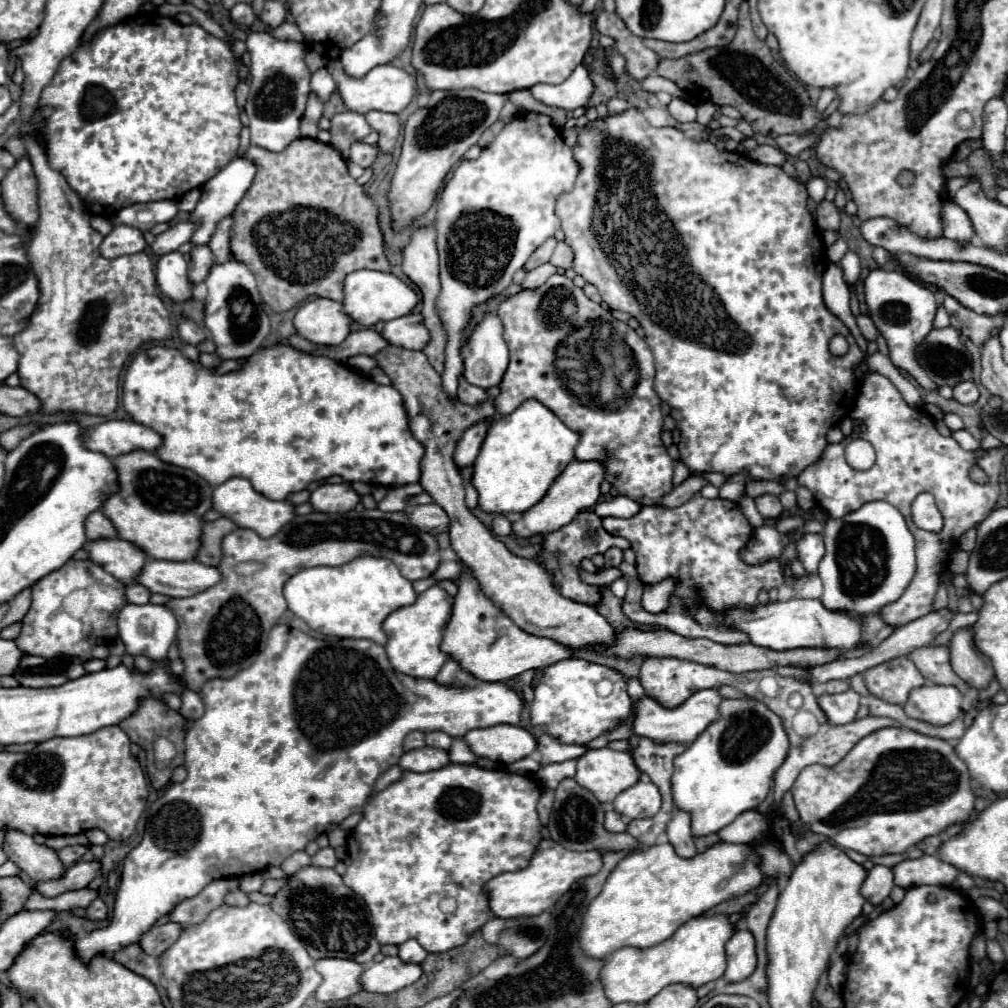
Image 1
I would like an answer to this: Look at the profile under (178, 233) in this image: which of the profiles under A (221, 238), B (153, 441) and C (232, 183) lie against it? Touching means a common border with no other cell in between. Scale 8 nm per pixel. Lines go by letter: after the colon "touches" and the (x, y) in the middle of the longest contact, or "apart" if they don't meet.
A: apart
B: apart
C: touches (195, 229)

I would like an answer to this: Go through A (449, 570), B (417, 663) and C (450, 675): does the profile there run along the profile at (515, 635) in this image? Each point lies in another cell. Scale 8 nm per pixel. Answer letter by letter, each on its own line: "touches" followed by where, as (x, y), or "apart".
A: touches (460, 572)
B: touches (444, 630)
C: touches (465, 669)

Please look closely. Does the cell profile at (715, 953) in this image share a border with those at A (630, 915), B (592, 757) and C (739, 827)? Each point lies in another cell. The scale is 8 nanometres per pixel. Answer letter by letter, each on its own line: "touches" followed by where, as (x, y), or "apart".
A: touches (655, 943)
B: apart
C: apart

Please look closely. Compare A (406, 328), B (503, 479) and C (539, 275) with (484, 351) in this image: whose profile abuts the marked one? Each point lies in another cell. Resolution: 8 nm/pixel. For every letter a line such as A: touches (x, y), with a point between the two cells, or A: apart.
A: apart
B: apart
C: apart

